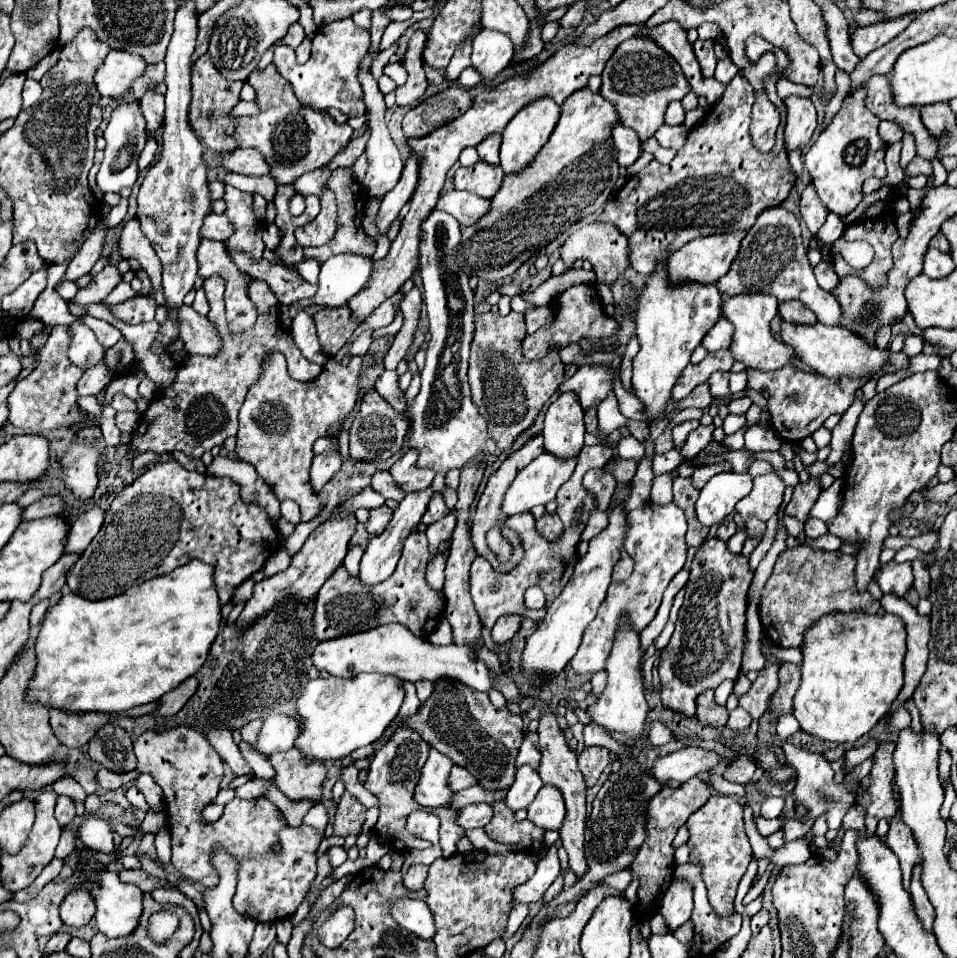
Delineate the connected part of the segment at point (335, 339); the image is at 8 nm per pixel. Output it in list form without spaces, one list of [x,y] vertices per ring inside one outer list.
[[[342,306],[320,310],[314,316],[314,322],[318,328],[322,350],[328,356],[334,356],[358,326],[358,324],[352,324],[352,320],[348,320],[348,308],[342,308]]]

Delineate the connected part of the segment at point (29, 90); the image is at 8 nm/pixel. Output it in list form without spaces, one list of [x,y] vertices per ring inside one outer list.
[[[28,78],[26,84],[24,84],[24,90],[22,90],[22,98],[24,98],[24,106],[22,108],[30,108],[40,98],[40,94],[42,94],[40,82]]]

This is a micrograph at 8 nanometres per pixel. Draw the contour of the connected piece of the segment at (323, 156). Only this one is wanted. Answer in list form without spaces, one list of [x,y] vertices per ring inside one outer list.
[[[268,64],[262,72],[254,70],[248,76],[248,84],[256,90],[256,104],[260,106],[260,114],[256,116],[240,116],[236,118],[236,128],[234,128],[234,140],[242,148],[258,148],[258,152],[264,156],[264,160],[270,166],[270,176],[276,180],[276,184],[292,184],[298,176],[304,172],[312,172],[318,168],[324,168],[332,162],[332,158],[344,150],[354,134],[354,130],[348,124],[336,124],[330,114],[322,114],[316,110],[306,110],[294,96],[292,86],[280,76],[274,64]]]

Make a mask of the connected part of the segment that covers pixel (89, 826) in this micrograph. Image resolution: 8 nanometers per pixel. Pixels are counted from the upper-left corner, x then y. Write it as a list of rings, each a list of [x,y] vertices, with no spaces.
[[[86,814],[80,828],[78,828],[78,836],[84,842],[84,846],[92,848],[92,850],[100,850],[100,852],[114,852],[114,842],[112,842],[112,830],[110,824],[96,816],[96,814]]]

